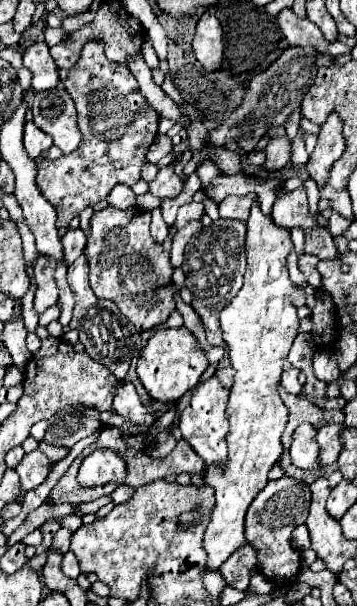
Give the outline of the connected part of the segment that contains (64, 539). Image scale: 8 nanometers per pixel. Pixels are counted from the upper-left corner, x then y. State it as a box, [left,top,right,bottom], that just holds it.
[50,529,72,553]

